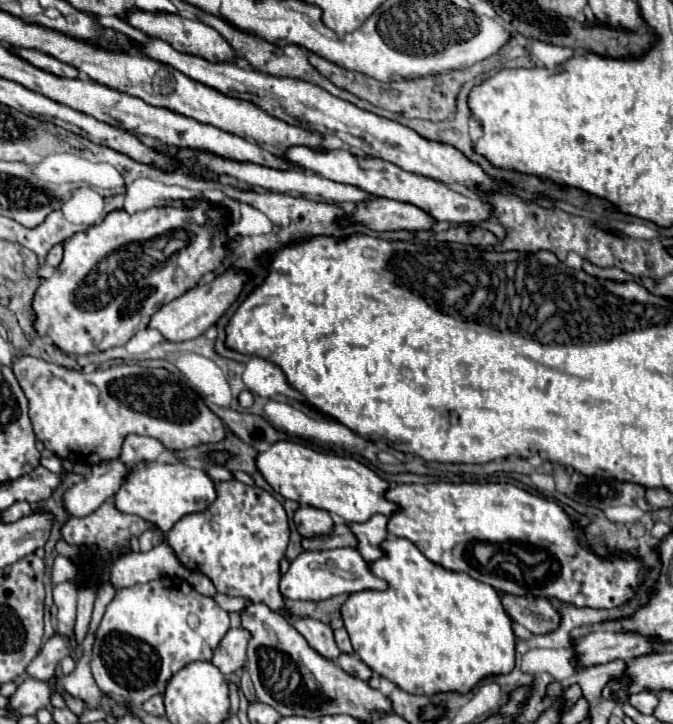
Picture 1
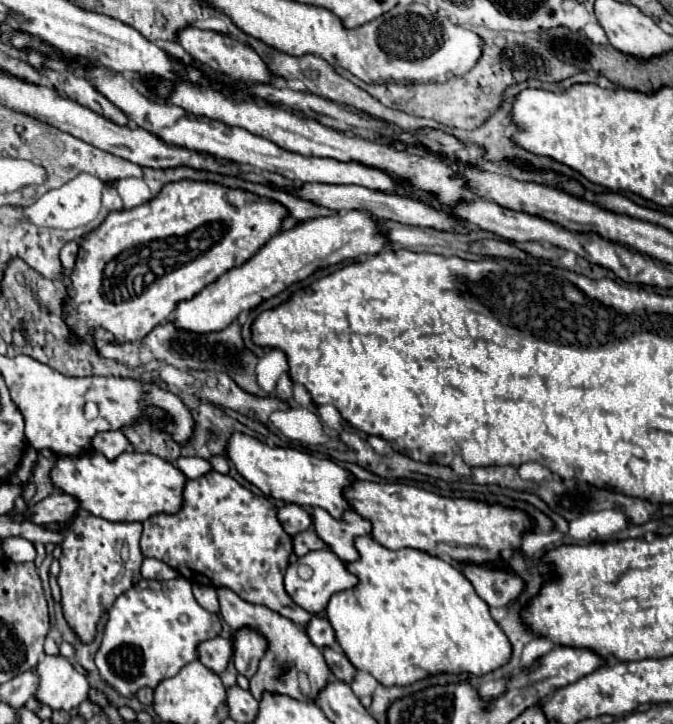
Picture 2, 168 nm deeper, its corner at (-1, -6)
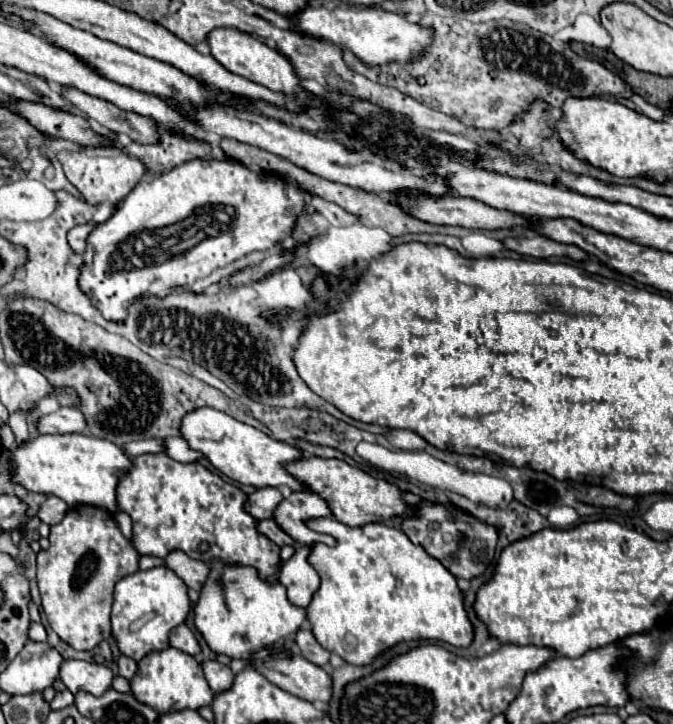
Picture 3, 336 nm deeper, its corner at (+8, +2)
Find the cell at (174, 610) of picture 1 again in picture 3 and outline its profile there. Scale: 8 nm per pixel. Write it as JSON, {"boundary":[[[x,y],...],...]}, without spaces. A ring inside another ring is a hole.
{"boundary":[[[154,567],[148,571],[136,571],[116,583],[112,603],[112,637],[116,639],[118,651],[134,661],[144,659],[148,653],[164,651],[170,647],[170,633],[182,625],[192,609],[188,587],[172,569]]]}

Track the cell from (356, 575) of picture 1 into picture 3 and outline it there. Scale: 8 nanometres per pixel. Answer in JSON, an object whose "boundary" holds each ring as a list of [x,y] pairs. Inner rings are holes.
{"boundary":[[[298,547],[280,571],[280,583],[288,589],[288,599],[298,607],[308,607],[320,585],[320,575],[312,569],[308,553],[312,553],[312,547]]]}

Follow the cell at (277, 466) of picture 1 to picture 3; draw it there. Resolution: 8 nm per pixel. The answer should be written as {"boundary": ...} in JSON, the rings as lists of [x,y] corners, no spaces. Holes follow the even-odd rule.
{"boundary":[[[202,407],[188,413],[182,419],[182,437],[190,443],[192,449],[202,451],[212,461],[212,465],[232,481],[252,485],[256,489],[288,485],[292,491],[306,491],[306,485],[286,471],[288,463],[302,459],[302,451],[298,447],[294,447],[292,443],[272,439],[266,433],[236,421],[222,411]]]}

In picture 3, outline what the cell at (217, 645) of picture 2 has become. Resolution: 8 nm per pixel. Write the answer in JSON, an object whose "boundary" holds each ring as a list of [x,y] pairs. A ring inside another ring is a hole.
{"boundary":[[[178,625],[172,633],[170,633],[170,645],[174,649],[180,649],[188,655],[198,655],[202,649],[200,649],[200,643],[196,639],[196,633],[188,627],[188,625]]]}

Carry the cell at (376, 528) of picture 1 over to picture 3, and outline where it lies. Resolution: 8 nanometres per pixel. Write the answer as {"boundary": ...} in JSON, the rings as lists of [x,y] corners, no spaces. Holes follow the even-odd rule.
{"boundary":[[[292,493],[288,499],[284,499],[274,513],[274,521],[296,539],[298,545],[314,545],[314,543],[324,543],[324,545],[336,545],[336,539],[326,535],[326,533],[316,533],[308,529],[306,521],[308,519],[318,519],[318,517],[330,517],[332,511],[328,509],[328,503],[316,495],[316,493]]]}

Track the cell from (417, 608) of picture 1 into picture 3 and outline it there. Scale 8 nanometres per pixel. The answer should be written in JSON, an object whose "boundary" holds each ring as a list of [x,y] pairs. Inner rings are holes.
{"boundary":[[[334,517],[312,519],[308,521],[308,527],[320,533],[328,533],[338,541],[336,547],[316,543],[310,555],[310,563],[320,573],[322,583],[306,607],[306,613],[308,621],[312,623],[314,637],[324,649],[340,655],[350,665],[370,665],[378,655],[402,641],[434,639],[454,647],[468,647],[474,641],[474,627],[468,619],[464,595],[456,583],[456,577],[444,569],[440,561],[428,557],[420,545],[408,541],[404,531],[386,523],[348,527],[340,521],[334,521]]]}

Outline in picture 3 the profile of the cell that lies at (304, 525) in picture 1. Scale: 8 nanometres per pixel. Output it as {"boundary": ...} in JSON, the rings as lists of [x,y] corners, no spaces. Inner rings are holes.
{"boundary":[[[264,487],[264,489],[258,489],[252,495],[248,495],[248,501],[246,501],[244,509],[256,519],[274,519],[276,505],[280,505],[282,499],[284,497],[278,489]]]}

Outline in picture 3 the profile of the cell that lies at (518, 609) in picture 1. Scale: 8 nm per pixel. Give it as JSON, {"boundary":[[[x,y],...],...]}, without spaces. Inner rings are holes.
{"boundary":[[[418,505],[416,515],[412,519],[396,519],[402,527],[402,531],[408,535],[408,539],[420,547],[434,559],[438,559],[452,575],[462,577],[466,581],[484,575],[488,565],[494,559],[496,549],[496,529],[476,521],[470,513],[464,513],[462,509],[450,511],[450,507],[444,505]]]}

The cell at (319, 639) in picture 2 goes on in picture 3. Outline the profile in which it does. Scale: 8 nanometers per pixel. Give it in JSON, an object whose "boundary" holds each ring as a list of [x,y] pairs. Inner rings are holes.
{"boundary":[[[214,563],[212,567],[214,569],[210,573],[210,579],[208,583],[204,583],[204,589],[200,591],[200,601],[194,607],[194,613],[196,613],[194,623],[216,655],[226,655],[230,659],[246,659],[258,653],[260,649],[280,643],[286,637],[294,637],[296,629],[302,629],[306,621],[306,609],[292,605],[286,597],[286,589],[280,583],[272,585],[262,581],[256,569],[252,567],[228,567],[224,563],[222,565]]]}

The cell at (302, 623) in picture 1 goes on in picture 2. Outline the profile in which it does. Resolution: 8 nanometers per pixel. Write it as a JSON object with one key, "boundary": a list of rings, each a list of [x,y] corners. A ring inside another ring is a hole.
{"boundary":[[[209,471],[199,479],[189,479],[183,489],[183,505],[177,513],[159,513],[143,521],[141,553],[143,557],[153,557],[167,563],[191,583],[201,583],[209,587],[225,585],[233,589],[239,597],[245,597],[245,601],[265,605],[297,625],[305,625],[305,621],[309,621],[311,617],[293,603],[283,587],[283,575],[289,567],[289,555],[293,553],[293,545],[291,537],[281,529],[281,523],[277,521],[277,507],[263,495],[255,495],[249,489],[241,487],[229,475]]]}

